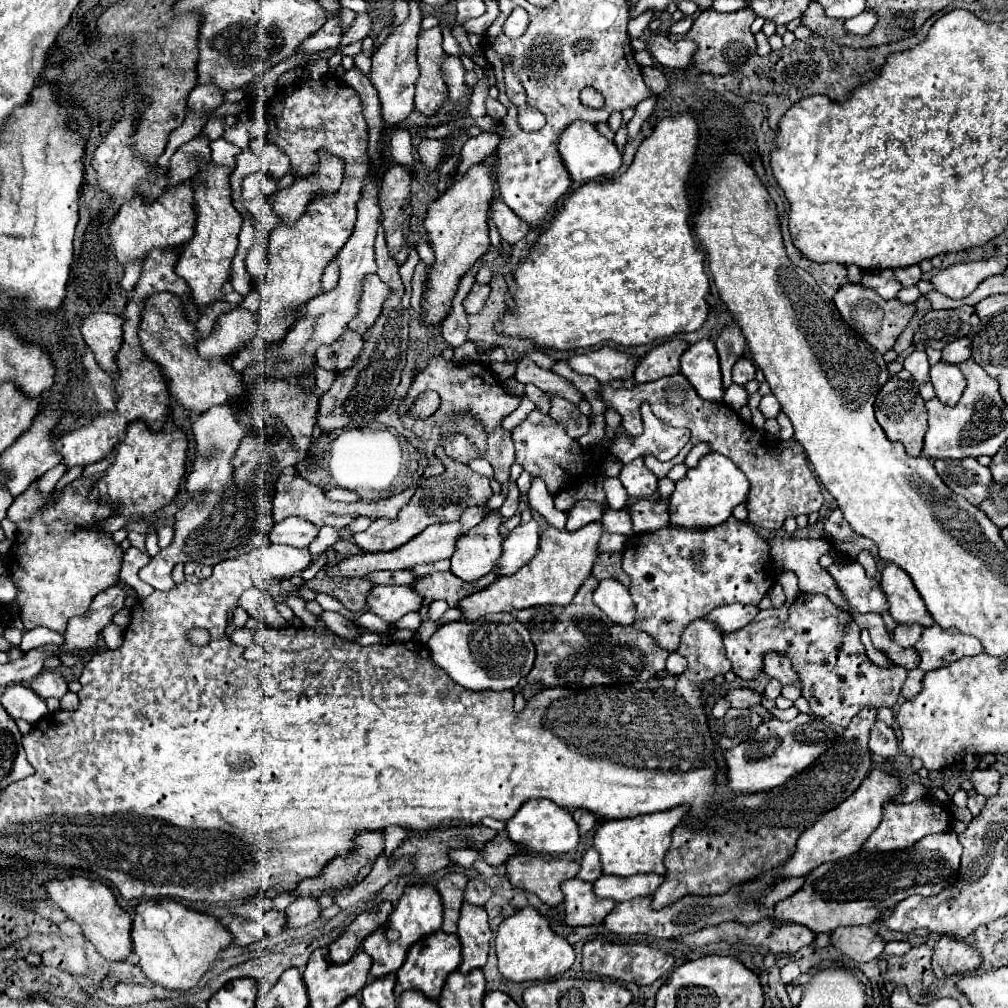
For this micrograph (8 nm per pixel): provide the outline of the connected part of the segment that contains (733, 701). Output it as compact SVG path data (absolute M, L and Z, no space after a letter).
M733 688L725 694L725 698L729 700L731 708L749 708L753 704L761 702L761 694L753 692L753 690L743 690L743 688Z

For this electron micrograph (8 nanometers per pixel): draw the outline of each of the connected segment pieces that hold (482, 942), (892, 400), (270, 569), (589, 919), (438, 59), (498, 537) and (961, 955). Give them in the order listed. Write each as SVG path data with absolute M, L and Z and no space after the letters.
M463 902L461 918L457 922L457 936L461 940L461 964L463 974L473 968L481 968L487 962L491 928L487 924L487 912L481 906L471 906Z
M891 378L877 394L875 400L875 418L879 426L885 430L885 436L893 442L901 442L909 456L919 456L923 450L923 436L927 432L927 410L925 402L915 384L905 382L901 378Z
M273 544L267 550L251 550L247 560L251 570L257 574L271 578L291 578L311 564L311 554L307 548Z
M571 878L561 886L565 894L565 924L567 926L591 926L603 924L603 918L613 910L611 898L597 898L591 882Z
M435 26L431 30L421 30L417 42L417 64L421 76L417 80L415 92L415 110L423 116L435 116L441 104L447 100L449 90L441 78L441 62L443 62L443 36L441 28Z
M489 510L475 528L457 538L455 552L451 556L451 572L457 578L475 582L499 564L503 554L503 534L499 532L501 524L503 516L497 510Z
M937 938L933 944L931 962L935 962L935 976L939 980L945 980L953 974L977 970L983 958L961 938Z

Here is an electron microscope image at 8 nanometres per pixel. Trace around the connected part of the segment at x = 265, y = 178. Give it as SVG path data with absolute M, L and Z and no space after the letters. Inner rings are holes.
M261 168L259 172L253 172L241 180L241 198L253 200L261 192L275 192L277 180L267 172L267 168Z

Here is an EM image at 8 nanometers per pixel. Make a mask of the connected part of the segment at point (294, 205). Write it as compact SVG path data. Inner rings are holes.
M319 150L317 170L297 178L289 188L277 190L275 194L267 196L267 202L283 224L291 224L297 222L309 202L335 194L341 186L341 180L343 160L333 154L327 154L325 150Z

